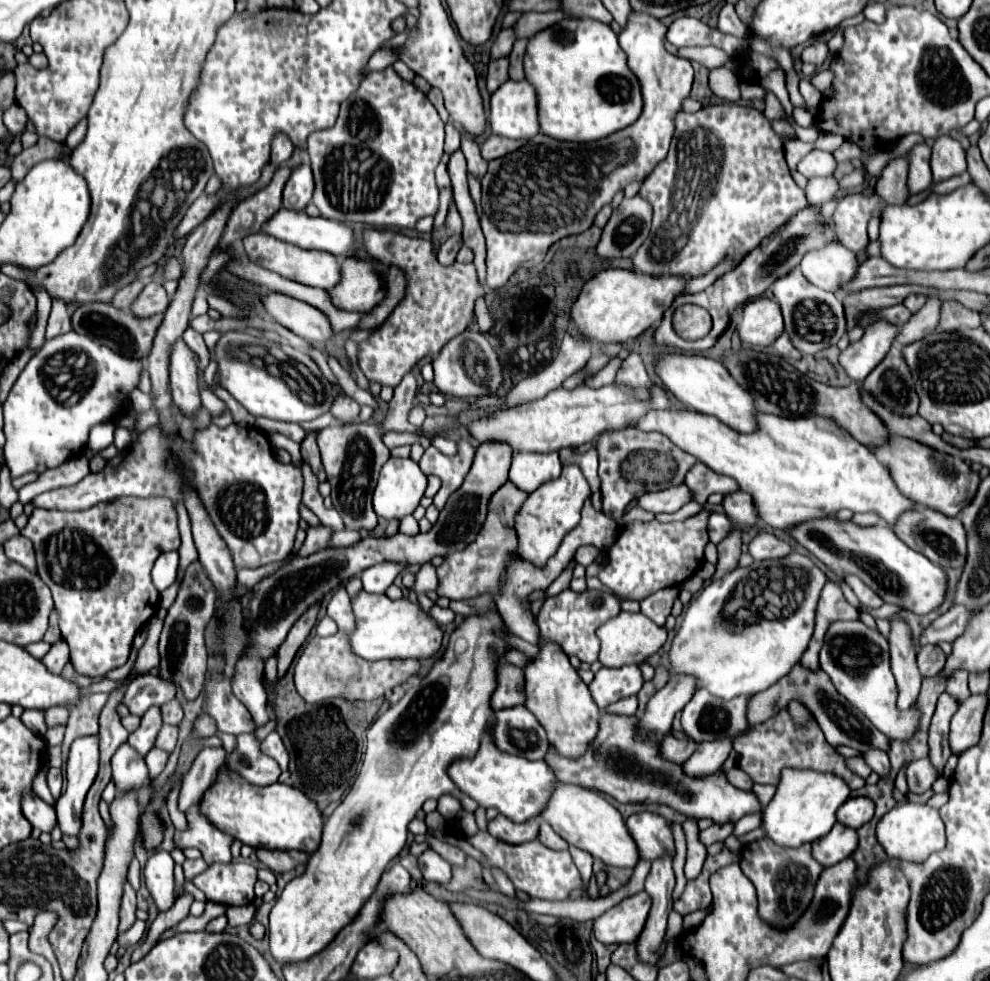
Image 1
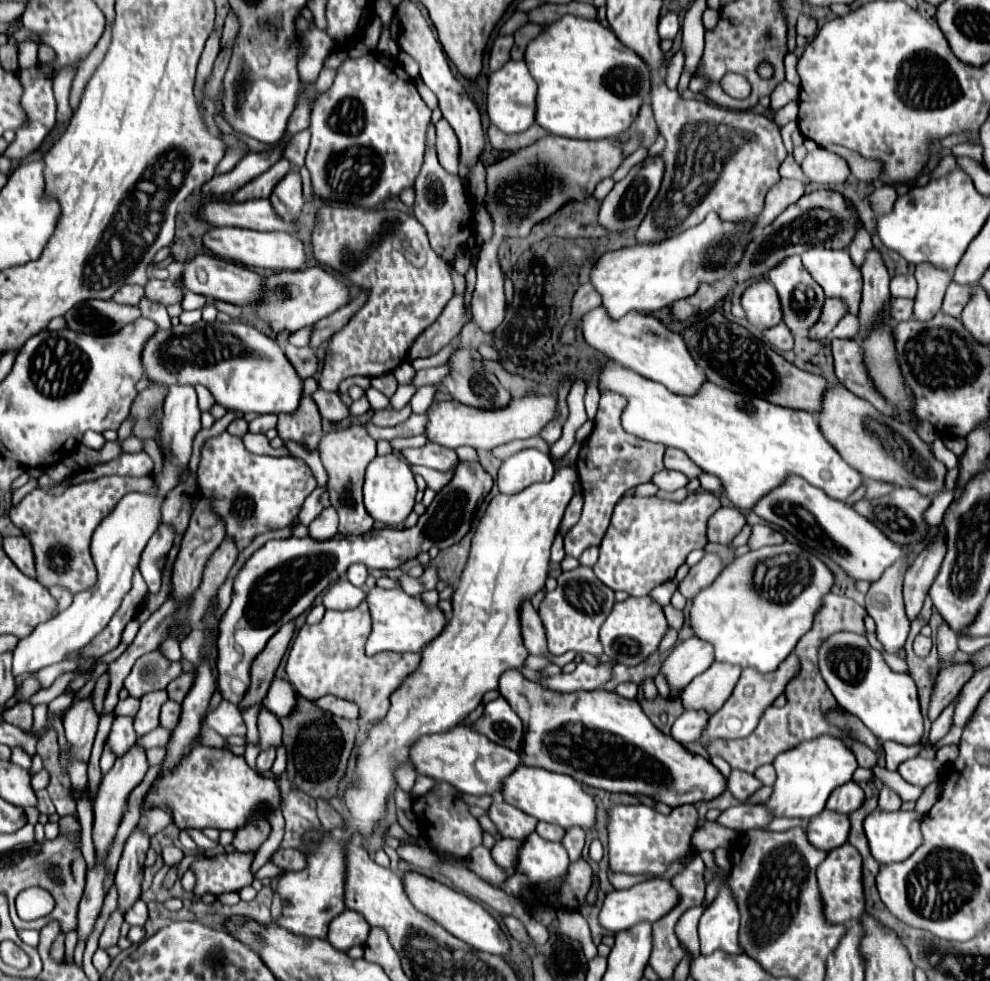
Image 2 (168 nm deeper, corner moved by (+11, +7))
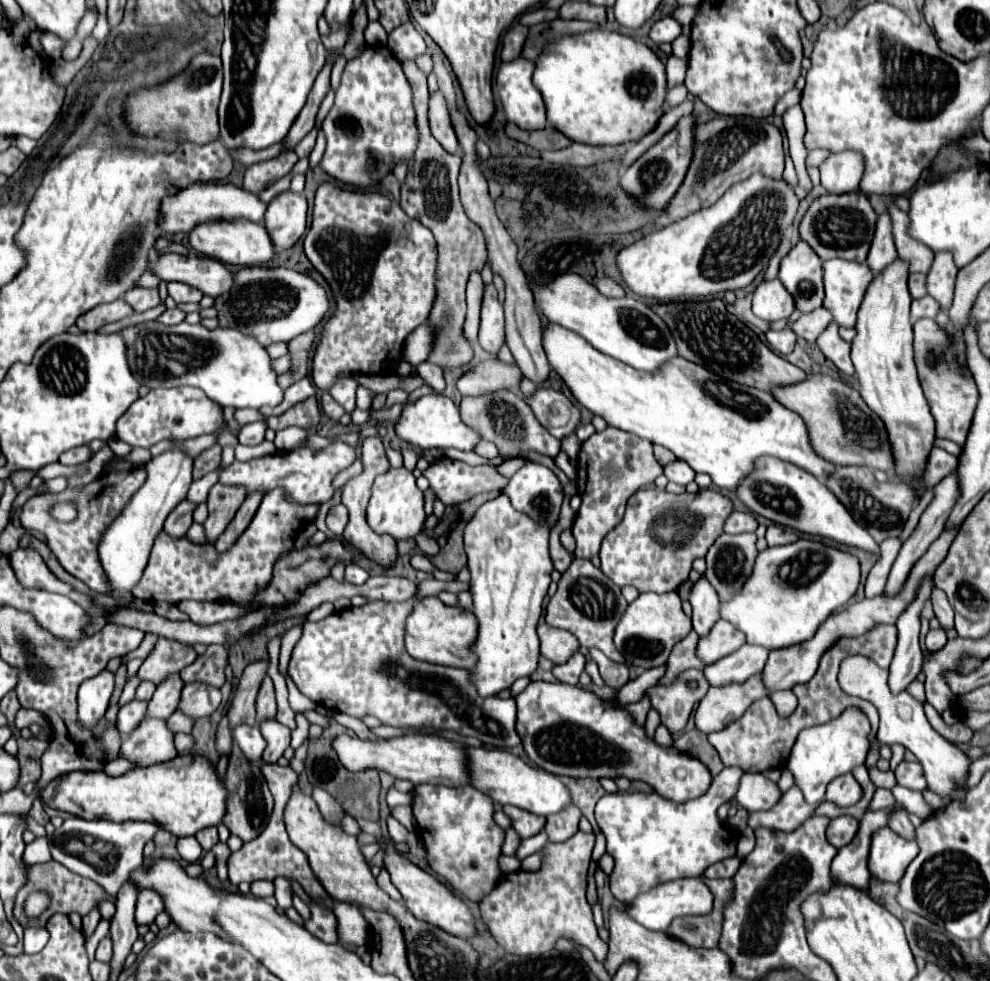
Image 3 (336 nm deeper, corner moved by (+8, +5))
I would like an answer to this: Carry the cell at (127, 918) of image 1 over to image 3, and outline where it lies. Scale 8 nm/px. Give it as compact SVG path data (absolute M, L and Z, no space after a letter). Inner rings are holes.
M104 938L96 950L96 960L100 962L110 962L112 958L112 940L110 938Z

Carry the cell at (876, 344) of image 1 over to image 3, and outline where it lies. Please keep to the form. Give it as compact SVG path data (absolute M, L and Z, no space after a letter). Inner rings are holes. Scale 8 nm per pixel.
M882 212L876 222L876 234L872 240L872 248L868 252L868 266L874 274L878 274L882 268L886 268L892 260L896 260L898 252L894 246L894 234L892 234L892 220L888 212Z

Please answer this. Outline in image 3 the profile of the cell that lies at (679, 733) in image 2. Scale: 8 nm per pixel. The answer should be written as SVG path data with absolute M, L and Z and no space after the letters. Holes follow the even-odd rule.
M762 672L750 676L744 684L730 682L726 686L712 686L696 710L696 728L704 734L724 730L730 722L738 720L752 702L768 696L762 682Z

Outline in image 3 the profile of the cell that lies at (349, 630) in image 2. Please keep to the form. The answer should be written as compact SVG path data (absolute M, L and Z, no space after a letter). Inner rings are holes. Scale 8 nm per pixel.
M430 578L419 583L416 596L402 604L366 602L360 608L338 610L320 622L306 622L302 638L298 640L298 644L292 650L288 672L290 672L292 680L296 682L298 690L324 708L344 712L344 714L350 714L356 718L376 716L386 726L400 726L400 728L416 726L416 728L454 730L460 736L474 736L474 738L482 740L486 746L514 748L520 744L520 736L514 730L514 722L516 722L514 698L510 698L510 700L504 700L498 696L482 698L476 692L476 686L472 684L468 670L416 660L404 648L406 618L410 616L414 604L418 600L428 596L437 596L441 591L457 594L461 591L468 591L469 588L469 582L444 582Z

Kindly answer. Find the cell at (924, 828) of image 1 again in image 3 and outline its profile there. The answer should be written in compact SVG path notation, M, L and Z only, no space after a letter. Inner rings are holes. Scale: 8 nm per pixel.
M882 828L872 838L868 870L872 878L880 882L894 882L898 884L914 860L918 852L918 844L914 840L904 840L890 828Z

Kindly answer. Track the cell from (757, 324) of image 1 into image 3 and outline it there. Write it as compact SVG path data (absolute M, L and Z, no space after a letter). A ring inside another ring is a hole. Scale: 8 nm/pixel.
M776 278L770 282L762 282L754 290L754 300L752 300L752 310L758 318L764 320L784 320L790 318L794 312L794 298L788 294L784 284Z

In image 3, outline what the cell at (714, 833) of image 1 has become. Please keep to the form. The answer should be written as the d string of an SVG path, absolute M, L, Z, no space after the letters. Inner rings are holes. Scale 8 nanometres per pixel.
M794 786L794 788L790 788L788 792L784 792L784 796L782 796L780 804L776 804L776 808L772 808L772 810L768 810L768 812L750 814L750 818L748 818L748 826L750 826L750 828L766 826L766 828L774 828L774 830L794 830L794 828L798 828L804 820L808 820L808 818L816 812L816 808L818 808L820 804L822 804L822 802L818 802L818 804L808 804L808 802L804 800L800 788Z

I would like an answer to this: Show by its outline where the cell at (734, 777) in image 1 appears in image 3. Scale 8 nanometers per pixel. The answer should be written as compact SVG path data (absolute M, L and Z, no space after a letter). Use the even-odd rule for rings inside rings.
M744 774L736 794L736 802L748 812L766 812L774 808L782 798L782 790L776 782L762 774Z

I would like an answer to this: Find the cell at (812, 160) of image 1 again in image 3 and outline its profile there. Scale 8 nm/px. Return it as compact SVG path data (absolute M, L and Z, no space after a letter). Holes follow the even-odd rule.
M844 150L832 154L822 166L822 186L832 194L846 194L858 190L858 184L864 176L864 156L856 150Z

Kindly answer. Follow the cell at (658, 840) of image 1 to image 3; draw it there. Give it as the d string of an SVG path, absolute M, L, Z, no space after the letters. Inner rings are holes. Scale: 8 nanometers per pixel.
M724 768L712 778L708 792L684 804L662 798L656 792L616 792L606 794L596 804L596 822L606 836L608 854L614 858L610 890L616 900L630 904L642 892L658 884L702 876L710 864L736 856L738 834L718 818L718 808L736 796L742 778L740 768Z

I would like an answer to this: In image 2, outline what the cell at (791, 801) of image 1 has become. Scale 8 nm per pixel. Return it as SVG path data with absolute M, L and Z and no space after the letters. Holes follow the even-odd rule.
M825 736L825 738L815 738L813 742L801 742L801 746L785 754L779 754L773 760L773 768L777 772L777 780L773 784L773 794L765 802L765 808L775 818L785 816L785 818L811 820L813 816L823 812L829 794L851 780L857 762L853 752L839 738Z

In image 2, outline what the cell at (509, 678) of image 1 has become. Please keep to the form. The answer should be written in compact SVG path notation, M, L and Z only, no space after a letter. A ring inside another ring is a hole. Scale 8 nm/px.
M507 670L499 678L499 692L525 722L525 742L521 760L525 766L537 766L561 772L585 786L607 792L643 794L671 808L719 798L727 790L725 776L703 756L689 752L671 736L659 732L643 714L637 700L627 700L609 690L591 690L589 694L561 694L543 688L539 682L527 680L519 670ZM545 698L553 698L553 706L545 706Z

